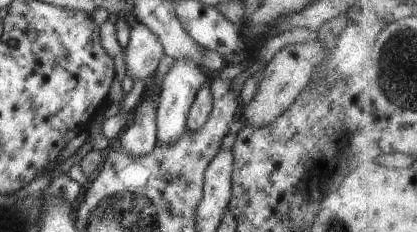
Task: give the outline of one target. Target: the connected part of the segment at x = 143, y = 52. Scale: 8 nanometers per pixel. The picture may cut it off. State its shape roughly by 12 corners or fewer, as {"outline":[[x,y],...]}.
{"outline":[[139,21],[124,48],[126,74],[147,80],[165,54],[161,41]]}

